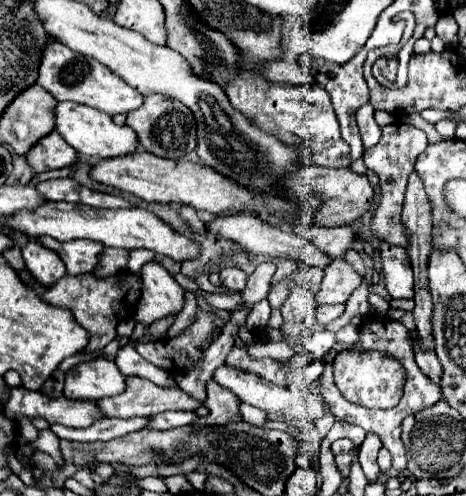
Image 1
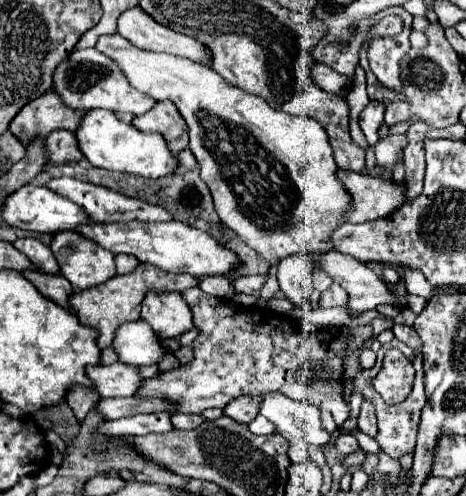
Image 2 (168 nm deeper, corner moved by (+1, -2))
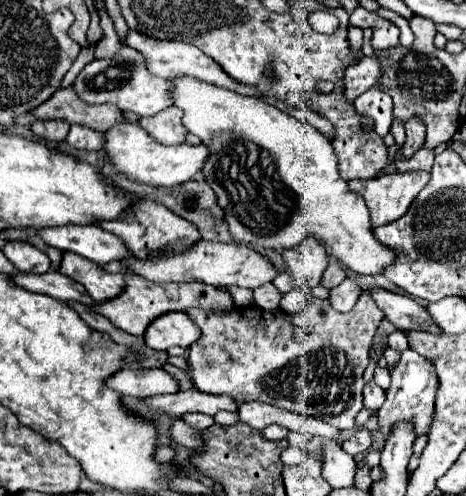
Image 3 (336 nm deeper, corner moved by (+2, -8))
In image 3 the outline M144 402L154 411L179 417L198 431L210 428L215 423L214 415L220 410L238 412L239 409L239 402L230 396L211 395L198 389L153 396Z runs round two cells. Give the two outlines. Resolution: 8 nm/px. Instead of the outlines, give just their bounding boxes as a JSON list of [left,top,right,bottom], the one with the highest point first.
[[144,389,239,418],[181,412,215,431]]

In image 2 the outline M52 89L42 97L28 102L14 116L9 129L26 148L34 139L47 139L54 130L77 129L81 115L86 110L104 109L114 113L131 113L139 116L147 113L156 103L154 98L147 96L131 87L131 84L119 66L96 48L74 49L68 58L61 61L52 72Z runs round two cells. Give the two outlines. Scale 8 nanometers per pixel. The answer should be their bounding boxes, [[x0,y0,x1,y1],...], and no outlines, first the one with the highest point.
[[52,48,156,116],[9,89,82,148]]

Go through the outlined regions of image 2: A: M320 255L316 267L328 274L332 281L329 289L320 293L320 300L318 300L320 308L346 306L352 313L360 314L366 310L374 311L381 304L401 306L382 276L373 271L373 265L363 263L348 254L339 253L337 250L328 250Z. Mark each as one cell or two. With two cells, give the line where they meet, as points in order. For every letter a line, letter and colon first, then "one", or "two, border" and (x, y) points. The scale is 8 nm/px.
A: two, border (332, 283), (337, 282), (346, 292), (347, 306)

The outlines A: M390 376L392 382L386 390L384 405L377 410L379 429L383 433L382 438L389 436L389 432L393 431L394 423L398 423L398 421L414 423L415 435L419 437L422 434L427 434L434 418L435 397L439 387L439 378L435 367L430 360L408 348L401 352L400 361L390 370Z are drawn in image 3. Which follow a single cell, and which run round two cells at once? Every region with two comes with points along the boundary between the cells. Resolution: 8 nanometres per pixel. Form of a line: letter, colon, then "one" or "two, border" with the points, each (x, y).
A: one

